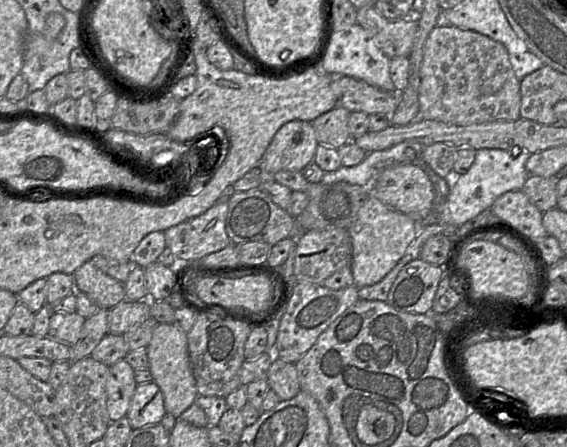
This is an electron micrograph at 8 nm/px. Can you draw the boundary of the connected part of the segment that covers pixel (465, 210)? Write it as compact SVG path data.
M479 149L479 150L476 150L474 162L472 163L472 165L470 166L470 168L468 169L468 171L466 173L464 173L463 175L458 175L452 169L452 171L446 177L444 177L445 186L446 186L445 203L441 208L441 212L438 217L438 221L426 221L426 222L446 223L446 224L450 224L453 226L461 226L468 220L470 220L470 219L474 218L475 216L477 216L478 214L480 214L482 211L484 211L486 209L490 209L491 206L493 205L494 201L498 197L503 195L504 193L509 192L509 191L514 191L514 190L521 190L524 183L526 182L526 179L529 176L529 174L527 173L526 168L525 168L525 163L530 155L531 155L531 153L529 153L526 149L516 150L516 151L507 151L507 150L502 150L502 149Z

